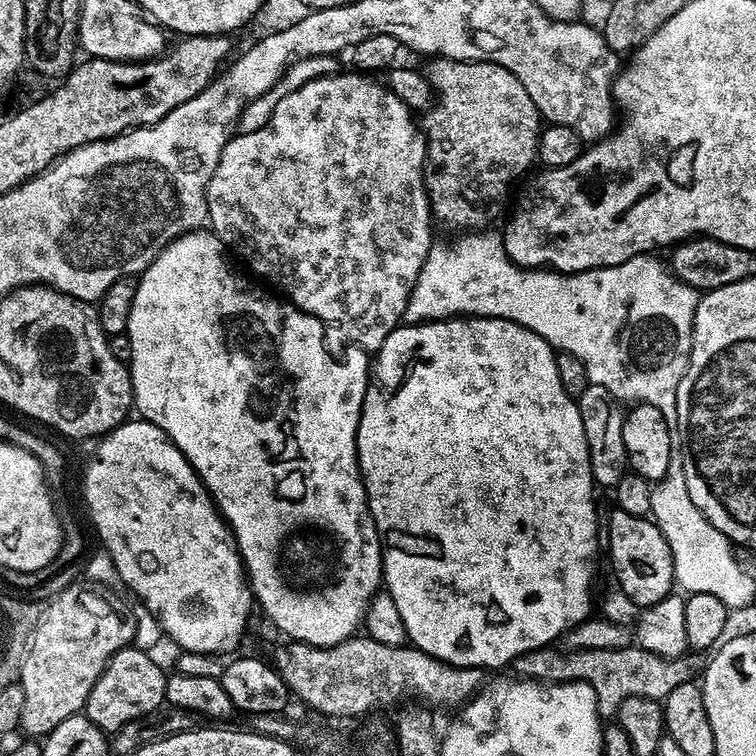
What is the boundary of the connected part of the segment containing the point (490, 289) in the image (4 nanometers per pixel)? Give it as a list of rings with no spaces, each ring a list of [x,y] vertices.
[[[468,230],[457,238],[453,244],[433,243],[432,249],[428,251],[426,262],[422,262],[422,270],[418,274],[418,282],[414,282],[414,290],[408,299],[408,305],[404,311],[404,324],[422,324],[430,320],[447,320],[453,316],[493,316],[509,320],[515,324],[521,324],[526,330],[538,334],[544,341],[552,347],[557,353],[569,352],[574,354],[586,366],[589,384],[606,386],[610,394],[624,406],[635,406],[638,404],[649,404],[658,410],[662,410],[662,418],[670,425],[676,424],[676,399],[678,398],[678,382],[686,374],[686,366],[690,358],[692,349],[692,323],[696,307],[700,301],[701,293],[689,286],[683,284],[681,280],[676,279],[667,267],[664,268],[655,259],[652,254],[635,256],[618,266],[609,268],[591,268],[585,272],[554,272],[551,270],[541,270],[539,268],[519,268],[506,254],[504,249],[504,238],[496,230]]]

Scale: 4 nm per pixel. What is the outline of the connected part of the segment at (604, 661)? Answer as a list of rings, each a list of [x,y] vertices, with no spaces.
[[[556,646],[535,648],[513,660],[510,668],[517,677],[538,680],[546,684],[561,684],[571,680],[586,682],[594,690],[601,717],[615,717],[616,711],[626,702],[626,698],[650,698],[663,700],[677,686],[693,683],[701,675],[702,660],[696,654],[685,654],[674,658],[662,658],[650,654],[639,646],[622,650],[578,650],[566,652]]]

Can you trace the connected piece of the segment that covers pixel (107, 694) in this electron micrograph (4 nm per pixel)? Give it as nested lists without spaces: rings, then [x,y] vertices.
[[[129,646],[118,650],[108,665],[102,670],[98,682],[94,682],[94,690],[90,690],[82,712],[94,722],[105,734],[117,732],[126,722],[134,718],[142,718],[142,714],[150,714],[155,708],[165,703],[164,691],[168,676],[142,649]]]

